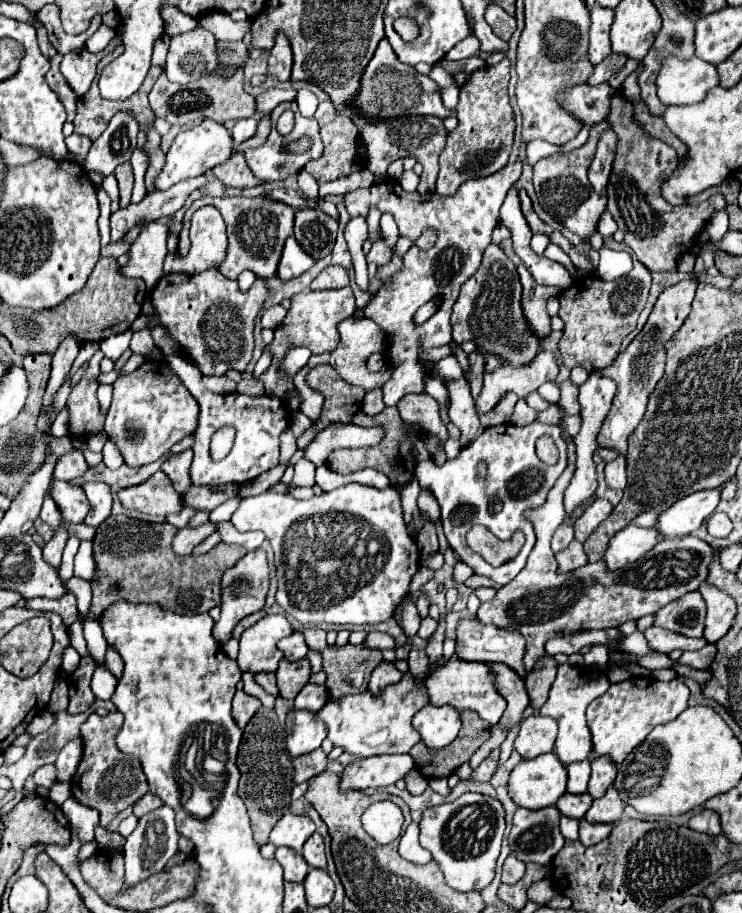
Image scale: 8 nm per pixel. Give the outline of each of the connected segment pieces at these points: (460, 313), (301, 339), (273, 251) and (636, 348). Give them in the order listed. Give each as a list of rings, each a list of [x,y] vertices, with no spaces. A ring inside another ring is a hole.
[[[491,243],[483,253],[481,267],[461,285],[459,299],[453,305],[453,341],[475,341],[485,351],[491,351],[491,355],[499,355],[503,365],[519,367],[519,363],[531,363],[535,353],[541,351],[541,339],[531,335],[531,327],[527,327],[527,319],[523,319],[521,295],[523,287],[513,261],[499,249],[499,245]]]
[[[343,287],[343,289],[335,289],[335,291],[303,291],[303,293],[295,295],[291,299],[289,315],[275,329],[275,339],[263,349],[265,353],[271,353],[271,357],[273,357],[273,363],[269,365],[269,369],[259,377],[263,381],[263,385],[265,385],[265,391],[275,395],[277,389],[279,391],[283,389],[281,385],[277,387],[277,383],[279,383],[277,365],[279,365],[279,359],[283,357],[287,347],[303,345],[303,347],[309,347],[315,355],[333,351],[337,347],[337,343],[339,343],[339,329],[337,329],[339,323],[343,319],[351,317],[355,311],[357,311],[357,307],[355,307],[355,295],[353,295],[351,287]]]
[[[201,197],[197,199],[183,217],[183,231],[179,233],[179,253],[187,255],[189,251],[189,221],[191,215],[203,207],[203,205],[215,205],[227,223],[227,257],[223,261],[223,275],[236,280],[241,271],[251,269],[257,277],[275,277],[277,275],[277,265],[279,265],[279,255],[283,251],[283,243],[287,237],[293,235],[293,209],[271,199],[263,197]],[[247,227],[247,229],[245,229]],[[233,269],[233,271],[231,271]]]
[[[685,279],[685,281],[665,289],[659,295],[641,333],[619,353],[619,357],[615,359],[615,363],[611,367],[603,369],[603,375],[615,379],[617,393],[613,397],[611,411],[609,411],[607,419],[603,421],[603,427],[597,435],[599,447],[615,449],[615,451],[619,451],[619,455],[627,457],[629,437],[635,431],[635,427],[641,423],[645,409],[647,409],[647,399],[649,399],[651,391],[655,389],[655,383],[663,377],[663,371],[665,371],[663,347],[677,333],[677,329],[683,325],[683,321],[687,319],[687,315],[691,311],[691,301],[695,297],[695,289],[697,289],[697,281],[693,281],[693,279]]]

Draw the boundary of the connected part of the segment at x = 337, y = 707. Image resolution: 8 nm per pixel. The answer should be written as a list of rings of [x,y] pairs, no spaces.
[[[409,673],[405,677],[387,687],[383,693],[373,695],[369,689],[359,695],[345,695],[339,699],[327,701],[315,717],[327,725],[327,739],[341,747],[343,751],[355,757],[371,757],[383,753],[409,753],[409,749],[419,741],[419,733],[411,725],[413,715],[429,703],[427,691],[423,687],[415,687]]]

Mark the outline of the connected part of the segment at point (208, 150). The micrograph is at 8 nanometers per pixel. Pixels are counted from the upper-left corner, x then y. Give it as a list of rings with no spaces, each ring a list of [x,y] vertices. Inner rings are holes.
[[[207,119],[201,125],[195,125],[195,127],[179,133],[175,137],[175,141],[167,153],[167,163],[155,181],[155,187],[157,189],[169,189],[171,185],[175,185],[179,181],[203,175],[207,169],[213,169],[215,165],[221,165],[223,161],[227,161],[231,157],[231,153],[233,153],[231,133],[223,125]]]

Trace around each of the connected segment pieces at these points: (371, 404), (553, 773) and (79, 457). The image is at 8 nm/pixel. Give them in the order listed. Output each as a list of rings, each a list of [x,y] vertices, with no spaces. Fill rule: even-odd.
[[[367,391],[365,399],[363,399],[363,411],[369,415],[381,413],[383,411],[383,399],[381,399],[381,391]]]
[[[555,753],[521,761],[509,777],[509,795],[519,807],[543,809],[565,793],[567,771]]]
[[[71,451],[57,459],[53,475],[55,475],[55,479],[61,479],[61,481],[75,481],[75,479],[83,477],[87,471],[89,471],[89,465],[87,465],[83,453]]]

